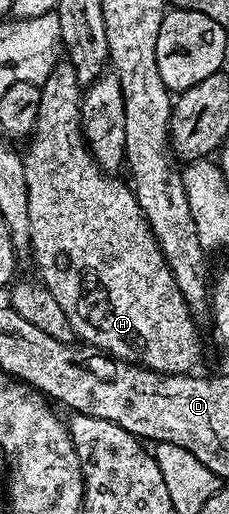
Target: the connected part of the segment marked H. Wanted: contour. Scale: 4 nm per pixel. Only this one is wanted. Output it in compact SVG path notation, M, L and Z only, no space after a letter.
M67 59L57 60L56 66L52 68L50 75L46 75L43 85L40 86L36 127L27 142L28 150L23 150L22 153L26 167L26 203L30 211L31 260L36 260L36 269L40 272L39 280L49 289L51 295L54 295L54 299L65 312L73 334L85 346L106 353L109 357L117 357L119 361L127 361L130 365L143 365L145 369L152 369L155 373L191 374L195 370L192 368L200 361L200 329L196 326L197 318L190 311L186 299L182 297L178 283L174 281L174 275L156 242L156 236L152 233L148 220L145 219L144 212L140 210L140 205L136 201L135 192L129 186L127 189L122 182L115 181L112 178L115 176L111 172L101 169L93 159L92 152L88 150L88 143L84 139L84 128L80 125L81 96L82 86L78 79L76 65Z

